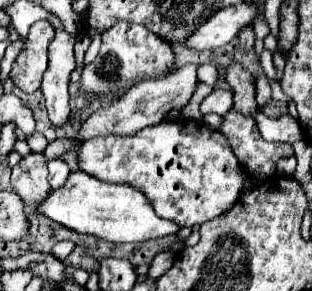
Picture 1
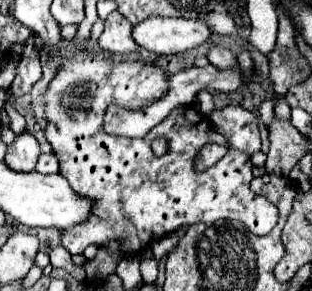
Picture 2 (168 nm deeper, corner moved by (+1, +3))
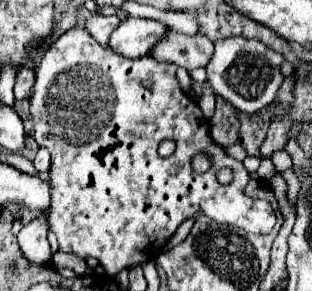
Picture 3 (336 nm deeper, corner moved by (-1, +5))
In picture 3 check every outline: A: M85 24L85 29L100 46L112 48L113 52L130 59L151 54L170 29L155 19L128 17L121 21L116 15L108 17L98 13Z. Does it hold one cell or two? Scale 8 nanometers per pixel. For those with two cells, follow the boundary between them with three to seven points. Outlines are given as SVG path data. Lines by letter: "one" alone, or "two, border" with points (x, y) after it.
A: two, border (121, 21), (108, 38), (109, 46)

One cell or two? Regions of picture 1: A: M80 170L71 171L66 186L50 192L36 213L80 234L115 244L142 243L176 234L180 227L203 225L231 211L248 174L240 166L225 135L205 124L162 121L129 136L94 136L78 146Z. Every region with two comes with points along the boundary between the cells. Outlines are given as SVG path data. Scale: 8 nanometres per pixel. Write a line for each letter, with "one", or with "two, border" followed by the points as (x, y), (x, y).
A: two, border (80, 168), (103, 181), (126, 182), (140, 189), (157, 214), (172, 219), (179, 227)

